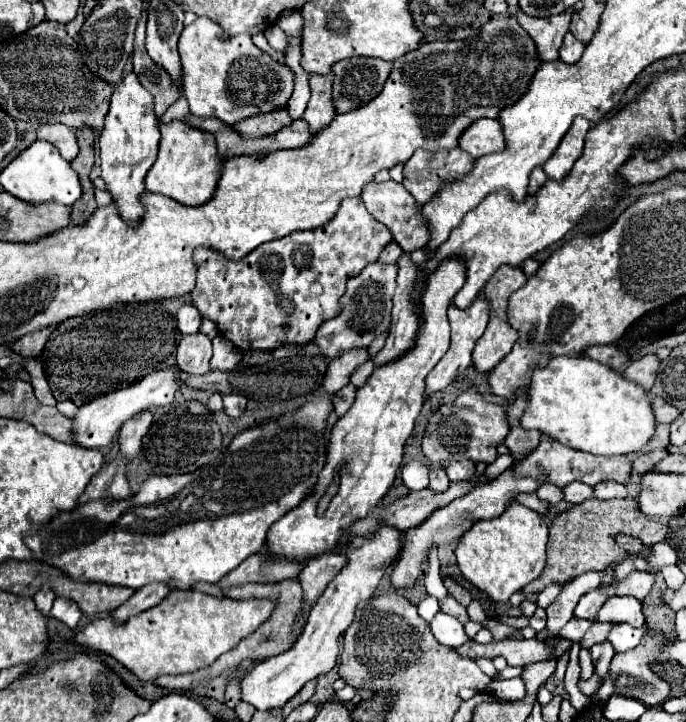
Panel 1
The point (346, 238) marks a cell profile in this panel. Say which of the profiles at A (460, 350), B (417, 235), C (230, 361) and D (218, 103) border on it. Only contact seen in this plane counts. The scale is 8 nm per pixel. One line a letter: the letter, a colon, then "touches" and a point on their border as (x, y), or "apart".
A: apart
B: touches (376, 218)
C: touches (232, 342)
D: apart

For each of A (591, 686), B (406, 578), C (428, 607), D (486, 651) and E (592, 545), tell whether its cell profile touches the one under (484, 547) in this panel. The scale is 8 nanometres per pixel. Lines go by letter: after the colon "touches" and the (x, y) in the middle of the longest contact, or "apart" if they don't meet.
A: apart
B: touches (483, 519)
C: apart
D: apart
E: touches (544, 562)

